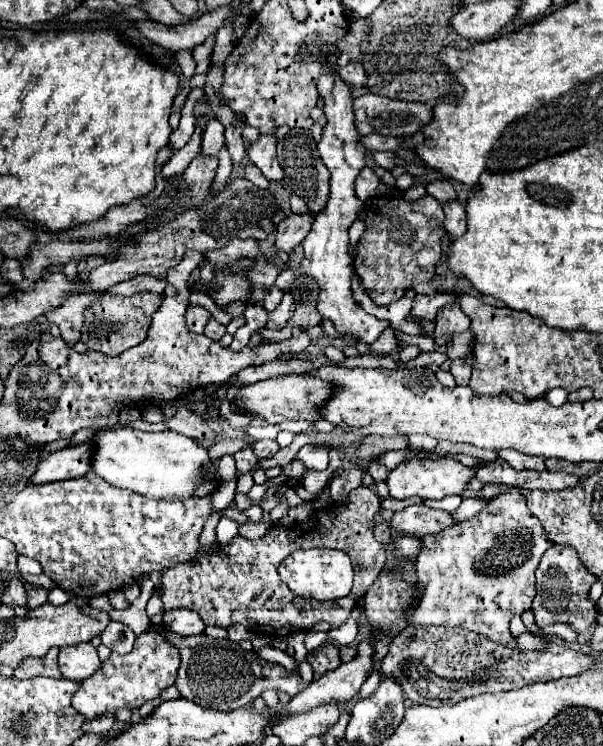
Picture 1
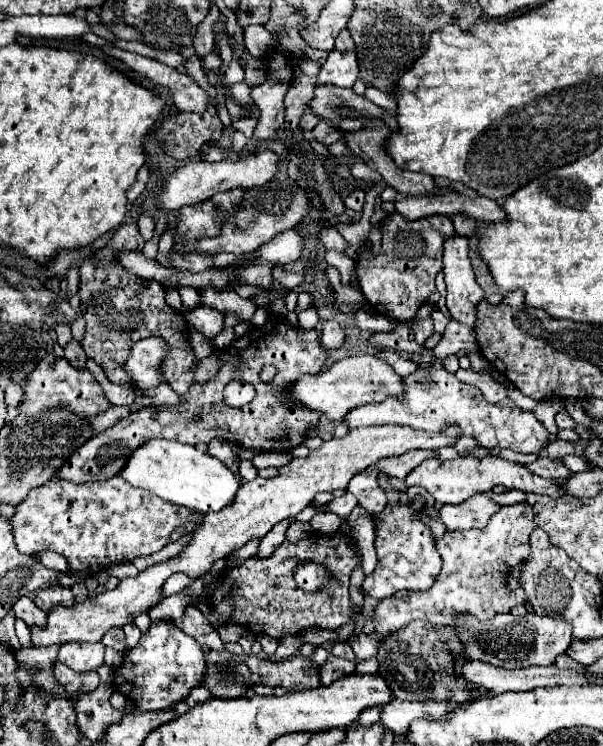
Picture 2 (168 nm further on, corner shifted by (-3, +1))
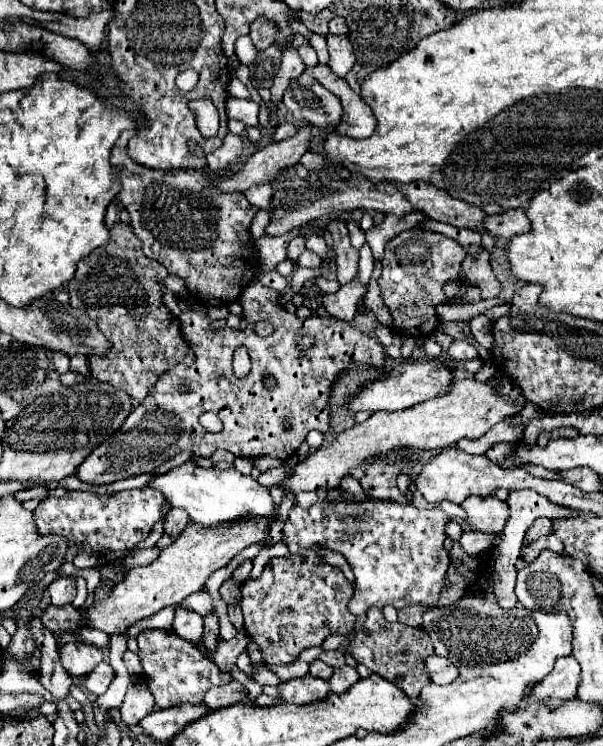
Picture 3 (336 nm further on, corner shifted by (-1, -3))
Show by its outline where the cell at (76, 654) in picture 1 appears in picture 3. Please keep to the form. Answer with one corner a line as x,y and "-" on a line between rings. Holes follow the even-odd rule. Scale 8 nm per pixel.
71,641
71,643
61,645
59,657
61,657
61,665
65,667
65,671
73,677
89,675
103,661
101,649
83,641

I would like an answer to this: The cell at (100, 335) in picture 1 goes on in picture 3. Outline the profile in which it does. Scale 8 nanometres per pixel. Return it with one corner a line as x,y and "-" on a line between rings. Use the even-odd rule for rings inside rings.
117,223
111,227
109,245
81,259
75,277
67,285
71,305
95,319
111,343
109,355
89,355
91,377
125,391
137,401
147,397
163,371
179,363
191,365
195,359
181,335
179,319
161,301
159,285
165,275
161,263
145,257
129,223

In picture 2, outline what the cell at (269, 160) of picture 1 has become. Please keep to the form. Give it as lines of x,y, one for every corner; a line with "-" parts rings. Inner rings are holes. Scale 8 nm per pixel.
265,81
263,85
251,89
251,99
259,107
257,129
253,133
257,139
273,137
279,131
279,127
283,125
283,117
285,117
283,97
289,87
291,87
291,83

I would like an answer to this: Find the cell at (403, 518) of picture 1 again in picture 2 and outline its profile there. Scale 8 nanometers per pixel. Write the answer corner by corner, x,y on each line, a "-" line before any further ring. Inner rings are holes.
479,493
467,499
467,503
443,505
439,511
439,519
447,525
447,531
483,529
499,509
501,507
487,493

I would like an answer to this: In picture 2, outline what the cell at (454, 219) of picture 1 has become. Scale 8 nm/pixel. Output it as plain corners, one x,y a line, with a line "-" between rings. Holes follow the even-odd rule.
451,237
445,245
445,283
447,283
447,309
453,321
473,327
477,317
477,305
483,301
485,293
477,285
471,259
469,259
469,239

